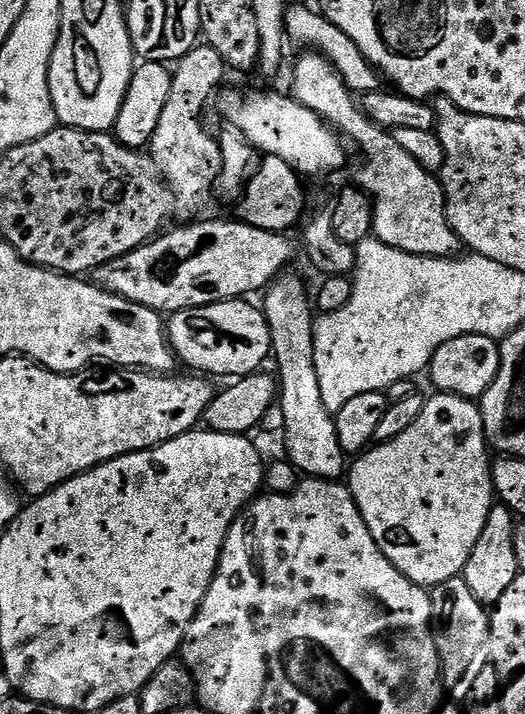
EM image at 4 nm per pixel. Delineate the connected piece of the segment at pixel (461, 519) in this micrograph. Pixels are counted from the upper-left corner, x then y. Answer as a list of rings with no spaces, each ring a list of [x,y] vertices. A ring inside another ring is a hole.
[[[442,392],[432,394],[432,397],[429,395],[425,399],[422,414],[418,414],[418,419],[415,420],[414,426],[410,426],[410,430],[402,430],[402,434],[398,434],[398,438],[385,440],[369,447],[367,452],[351,461],[346,483],[352,489],[352,497],[356,500],[358,510],[366,522],[370,534],[374,534],[374,542],[378,542],[382,554],[386,554],[386,558],[390,558],[390,562],[394,562],[394,566],[406,579],[414,581],[425,590],[431,590],[436,585],[463,573],[466,562],[474,550],[474,542],[478,542],[478,534],[482,534],[482,526],[486,526],[486,518],[494,503],[492,464],[490,459],[488,460],[488,452],[490,453],[490,445],[488,439],[484,437],[484,419],[480,413],[479,403],[461,396],[452,396],[449,392]]]

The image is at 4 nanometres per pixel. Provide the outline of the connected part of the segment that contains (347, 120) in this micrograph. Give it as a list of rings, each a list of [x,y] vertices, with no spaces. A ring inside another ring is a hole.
[[[319,54],[301,56],[304,57],[297,62],[296,73],[292,76],[291,91],[295,100],[314,110],[314,114],[332,125],[341,137],[352,139],[360,147],[361,154],[368,156],[368,161],[356,172],[355,183],[372,199],[375,239],[415,256],[455,257],[462,245],[448,221],[443,183],[433,173],[422,170],[422,166],[398,146],[391,131],[368,119],[357,97],[327,58]]]

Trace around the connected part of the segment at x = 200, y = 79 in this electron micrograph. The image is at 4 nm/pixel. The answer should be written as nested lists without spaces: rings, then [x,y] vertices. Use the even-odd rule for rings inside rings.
[[[207,46],[191,48],[175,65],[170,98],[166,98],[162,118],[158,118],[158,130],[154,130],[152,135],[151,147],[160,151],[160,171],[168,189],[178,198],[181,209],[198,207],[200,199],[215,189],[216,179],[220,177],[220,141],[215,135],[208,133],[208,128],[204,125],[204,111],[207,110],[212,95],[214,100],[221,91],[220,83],[224,80],[224,72],[226,73],[226,65],[222,62],[218,50]]]

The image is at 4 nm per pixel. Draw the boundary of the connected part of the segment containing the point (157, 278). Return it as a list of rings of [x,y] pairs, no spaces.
[[[206,220],[176,230],[169,229],[142,247],[120,256],[110,263],[96,268],[92,278],[97,287],[102,287],[116,296],[136,304],[146,305],[161,314],[180,312],[182,309],[201,308],[219,301],[241,299],[263,291],[285,268],[296,254],[293,244],[283,233],[264,231],[241,220]]]

